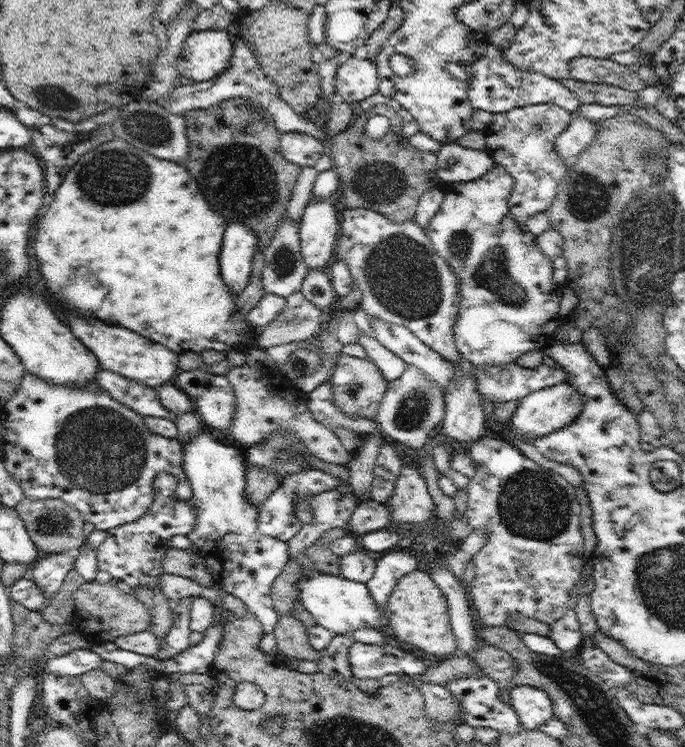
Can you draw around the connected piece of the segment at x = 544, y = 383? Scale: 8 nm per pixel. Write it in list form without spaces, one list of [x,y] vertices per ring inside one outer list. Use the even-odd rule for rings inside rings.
[[[516,362],[503,365],[472,365],[472,374],[478,384],[480,396],[484,396],[486,400],[495,404],[510,402],[510,400],[519,401],[531,392],[560,384],[568,378],[564,368],[560,368],[560,366],[549,367],[542,364],[536,368],[524,368]]]

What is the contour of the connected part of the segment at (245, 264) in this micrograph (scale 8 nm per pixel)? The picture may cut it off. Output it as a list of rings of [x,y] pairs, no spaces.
[[[230,222],[224,232],[220,268],[222,279],[234,297],[237,297],[248,284],[257,251],[259,249],[256,232],[242,222]]]

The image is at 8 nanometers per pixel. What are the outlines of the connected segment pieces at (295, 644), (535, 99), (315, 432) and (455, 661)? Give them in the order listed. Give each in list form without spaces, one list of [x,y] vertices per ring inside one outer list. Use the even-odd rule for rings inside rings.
[[[294,615],[280,616],[273,633],[282,657],[320,661],[320,651],[310,645],[307,630]]]
[[[485,41],[484,58],[480,58],[470,65],[472,77],[468,91],[469,101],[473,108],[480,108],[492,113],[506,112],[510,109],[526,105],[552,103],[565,108],[567,111],[575,111],[581,104],[579,98],[570,92],[558,79],[548,77],[541,72],[526,71],[512,65],[504,49],[498,48]]]
[[[244,364],[229,367],[225,376],[238,398],[230,431],[226,433],[240,442],[243,448],[251,448],[262,441],[270,440],[270,435],[278,429],[292,429],[308,447],[308,451],[326,463],[346,466],[353,459],[354,454],[342,446],[334,432],[314,419],[307,405],[308,393],[301,390],[296,381],[282,373],[279,368],[252,368]]]
[[[464,655],[462,657],[452,656],[441,662],[439,666],[428,667],[426,673],[416,675],[416,678],[445,686],[458,678],[467,678],[467,676],[473,676],[473,674],[480,676],[481,669],[473,664],[468,655]]]

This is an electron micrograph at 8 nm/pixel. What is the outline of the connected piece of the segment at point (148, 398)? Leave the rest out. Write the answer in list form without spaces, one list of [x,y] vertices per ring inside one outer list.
[[[99,368],[96,371],[96,380],[100,387],[110,393],[114,400],[129,406],[138,414],[170,419],[176,422],[177,414],[164,408],[164,404],[158,400],[156,388],[140,384],[130,380],[117,372]]]

